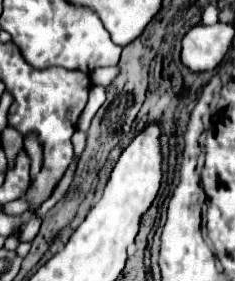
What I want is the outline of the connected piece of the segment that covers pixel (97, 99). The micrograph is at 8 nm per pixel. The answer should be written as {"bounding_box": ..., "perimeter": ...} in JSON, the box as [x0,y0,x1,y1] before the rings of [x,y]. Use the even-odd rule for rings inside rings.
{"bounding_box":[79,85,105,131],"perimeter":[[[93,85],[91,91],[89,91],[89,101],[87,101],[87,107],[83,109],[81,113],[81,119],[79,119],[79,129],[81,131],[87,131],[89,129],[89,123],[93,119],[93,115],[99,111],[99,107],[105,103],[105,89],[101,89],[99,85]]]}

